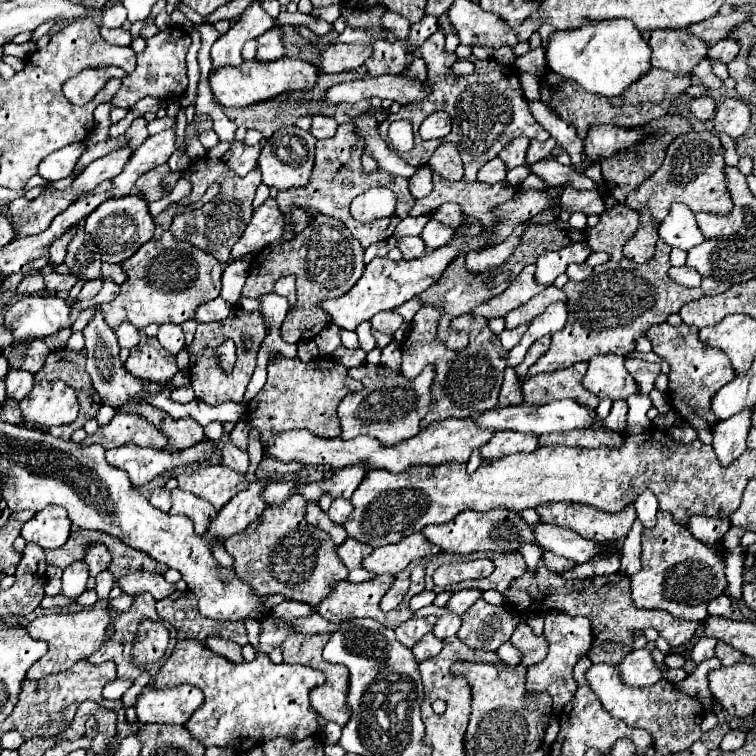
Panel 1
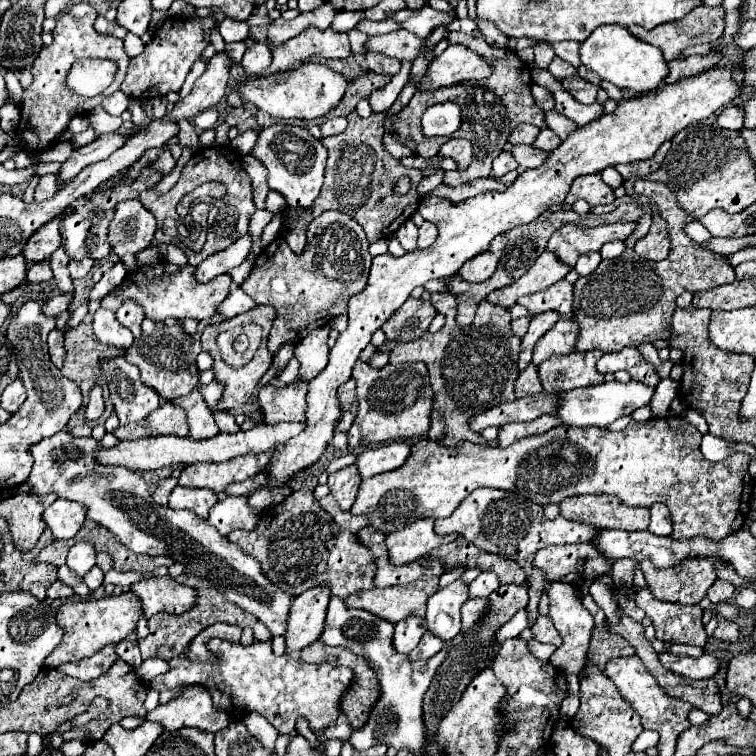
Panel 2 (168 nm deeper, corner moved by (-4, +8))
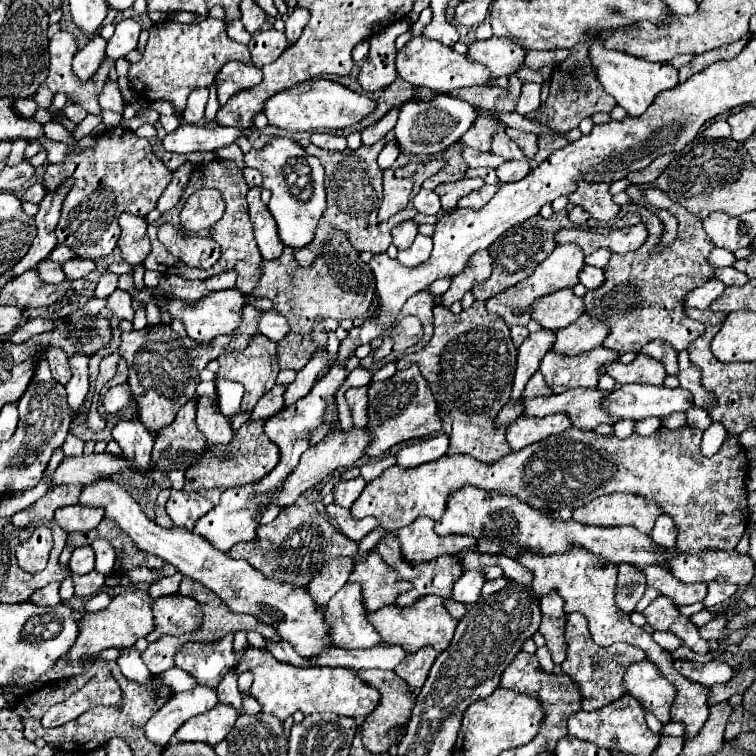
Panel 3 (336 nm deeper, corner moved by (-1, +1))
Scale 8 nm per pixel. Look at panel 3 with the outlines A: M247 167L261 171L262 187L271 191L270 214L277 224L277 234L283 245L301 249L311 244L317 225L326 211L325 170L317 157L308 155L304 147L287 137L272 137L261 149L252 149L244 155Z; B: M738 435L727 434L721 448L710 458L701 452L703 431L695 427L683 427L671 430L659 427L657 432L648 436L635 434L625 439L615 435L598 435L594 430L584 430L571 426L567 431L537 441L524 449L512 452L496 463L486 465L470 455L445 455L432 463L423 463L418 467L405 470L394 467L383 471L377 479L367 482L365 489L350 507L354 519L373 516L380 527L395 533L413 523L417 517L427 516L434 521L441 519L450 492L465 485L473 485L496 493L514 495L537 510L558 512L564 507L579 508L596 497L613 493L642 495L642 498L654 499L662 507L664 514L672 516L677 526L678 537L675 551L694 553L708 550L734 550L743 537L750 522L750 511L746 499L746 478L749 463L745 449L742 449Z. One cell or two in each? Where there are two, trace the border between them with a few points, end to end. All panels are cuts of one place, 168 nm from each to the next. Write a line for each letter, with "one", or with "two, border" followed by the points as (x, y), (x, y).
A: one
B: one

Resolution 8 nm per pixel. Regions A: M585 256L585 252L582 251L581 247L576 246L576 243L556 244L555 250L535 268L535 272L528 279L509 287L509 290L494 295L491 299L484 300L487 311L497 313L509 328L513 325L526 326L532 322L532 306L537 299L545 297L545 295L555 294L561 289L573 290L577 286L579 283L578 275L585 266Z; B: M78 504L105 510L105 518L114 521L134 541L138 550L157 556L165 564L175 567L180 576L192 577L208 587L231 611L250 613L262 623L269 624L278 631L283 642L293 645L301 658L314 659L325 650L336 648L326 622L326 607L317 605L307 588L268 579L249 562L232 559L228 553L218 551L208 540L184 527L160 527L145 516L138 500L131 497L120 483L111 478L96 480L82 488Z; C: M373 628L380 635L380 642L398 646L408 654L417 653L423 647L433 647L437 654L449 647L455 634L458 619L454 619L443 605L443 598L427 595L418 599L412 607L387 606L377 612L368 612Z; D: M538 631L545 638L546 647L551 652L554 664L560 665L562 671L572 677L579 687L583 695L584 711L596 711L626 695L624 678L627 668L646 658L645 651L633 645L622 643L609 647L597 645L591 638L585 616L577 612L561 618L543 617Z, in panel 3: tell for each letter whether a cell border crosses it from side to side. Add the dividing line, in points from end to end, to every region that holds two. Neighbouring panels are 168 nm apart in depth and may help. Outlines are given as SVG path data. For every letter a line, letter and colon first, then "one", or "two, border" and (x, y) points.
A: one
B: one
C: one
D: two, border (566, 616), (564, 630), (564, 639), (567, 643), (566, 656), (559, 664)

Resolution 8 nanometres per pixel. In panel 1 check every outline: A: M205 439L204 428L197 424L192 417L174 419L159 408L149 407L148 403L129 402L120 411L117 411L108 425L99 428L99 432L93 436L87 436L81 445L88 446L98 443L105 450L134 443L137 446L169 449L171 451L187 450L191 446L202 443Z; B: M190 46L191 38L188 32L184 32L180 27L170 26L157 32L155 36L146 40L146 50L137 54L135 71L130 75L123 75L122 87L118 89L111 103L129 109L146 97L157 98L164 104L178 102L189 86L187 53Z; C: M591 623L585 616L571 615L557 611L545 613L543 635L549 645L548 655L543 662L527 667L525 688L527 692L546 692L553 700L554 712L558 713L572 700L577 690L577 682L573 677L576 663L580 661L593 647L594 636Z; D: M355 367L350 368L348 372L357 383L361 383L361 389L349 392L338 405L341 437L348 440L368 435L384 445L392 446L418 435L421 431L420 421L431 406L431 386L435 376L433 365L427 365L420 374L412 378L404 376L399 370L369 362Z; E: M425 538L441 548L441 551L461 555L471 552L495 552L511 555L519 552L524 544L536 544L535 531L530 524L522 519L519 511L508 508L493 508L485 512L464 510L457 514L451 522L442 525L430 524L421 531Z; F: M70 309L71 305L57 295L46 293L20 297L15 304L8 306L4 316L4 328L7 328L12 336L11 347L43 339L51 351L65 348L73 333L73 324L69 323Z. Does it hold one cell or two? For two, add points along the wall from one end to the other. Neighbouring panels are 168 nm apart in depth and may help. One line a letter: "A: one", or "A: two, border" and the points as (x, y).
A: two, border (120, 411), (136, 411), (161, 429), (167, 438), (167, 448)
B: one
C: one
D: one
E: one
F: two, border (69, 323), (66, 323), (58, 331), (47, 335), (43, 339)

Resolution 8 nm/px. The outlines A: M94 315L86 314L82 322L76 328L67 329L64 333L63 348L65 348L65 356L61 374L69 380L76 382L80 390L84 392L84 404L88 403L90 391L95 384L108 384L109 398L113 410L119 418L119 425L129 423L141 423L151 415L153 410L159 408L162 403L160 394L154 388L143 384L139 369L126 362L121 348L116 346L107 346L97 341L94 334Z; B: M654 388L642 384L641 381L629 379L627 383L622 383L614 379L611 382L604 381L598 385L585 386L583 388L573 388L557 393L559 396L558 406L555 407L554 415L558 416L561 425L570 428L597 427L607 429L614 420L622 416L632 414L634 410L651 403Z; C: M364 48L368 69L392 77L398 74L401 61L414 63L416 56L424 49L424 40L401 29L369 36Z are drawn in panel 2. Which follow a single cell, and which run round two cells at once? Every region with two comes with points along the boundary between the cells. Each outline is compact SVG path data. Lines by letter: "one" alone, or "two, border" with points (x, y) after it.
A: two, border (121, 352), (111, 356), (105, 355), (98, 362), (99, 370), (104, 379)
B: one
C: two, border (366, 53), (368, 51), (379, 52), (401, 60)

